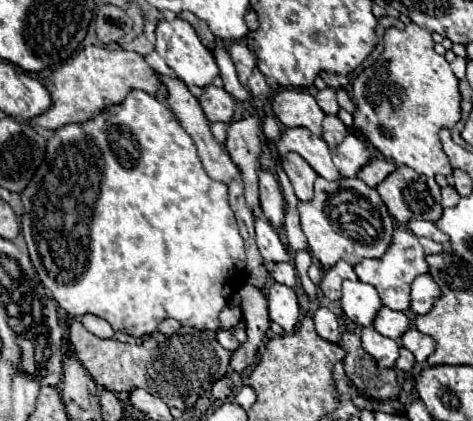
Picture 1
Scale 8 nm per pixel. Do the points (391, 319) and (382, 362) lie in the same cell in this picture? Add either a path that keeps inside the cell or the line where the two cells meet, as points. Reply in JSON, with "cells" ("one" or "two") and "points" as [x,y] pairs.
{"cells":"two","points":[[373,325],[375,327],[375,330],[377,330],[379,334],[382,334],[387,338],[391,338],[391,340],[394,340],[395,342],[399,342]]}

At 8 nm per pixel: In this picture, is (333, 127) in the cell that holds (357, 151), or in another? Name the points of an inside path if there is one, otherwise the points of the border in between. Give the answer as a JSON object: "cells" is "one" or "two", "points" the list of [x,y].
{"cells":"two","points":[[332,151],[347,137],[347,134],[350,134],[352,131]]}

